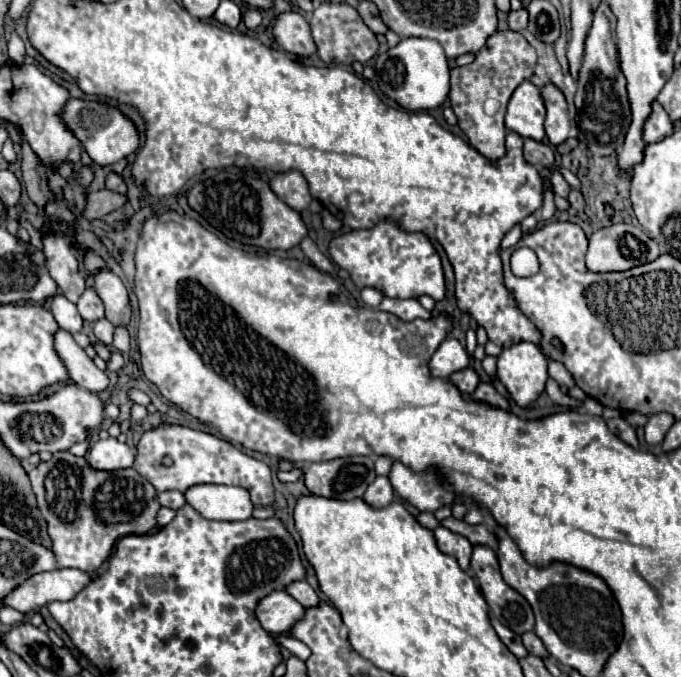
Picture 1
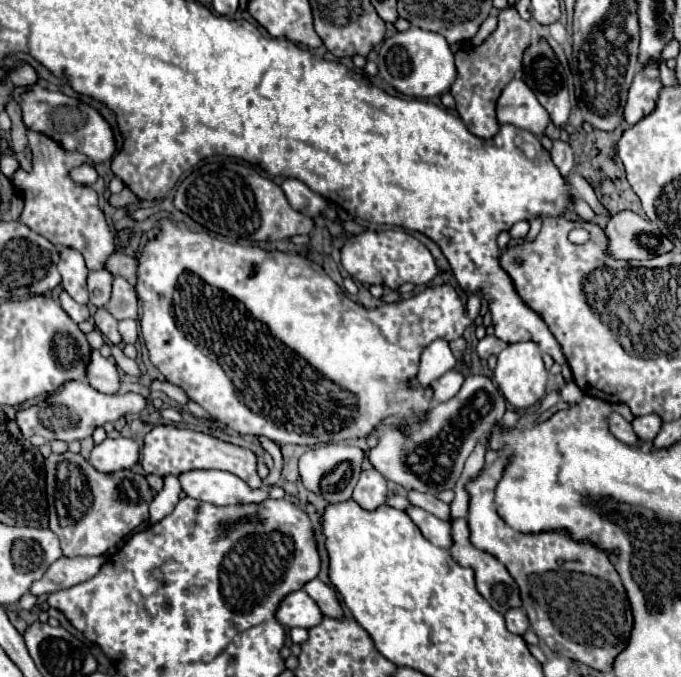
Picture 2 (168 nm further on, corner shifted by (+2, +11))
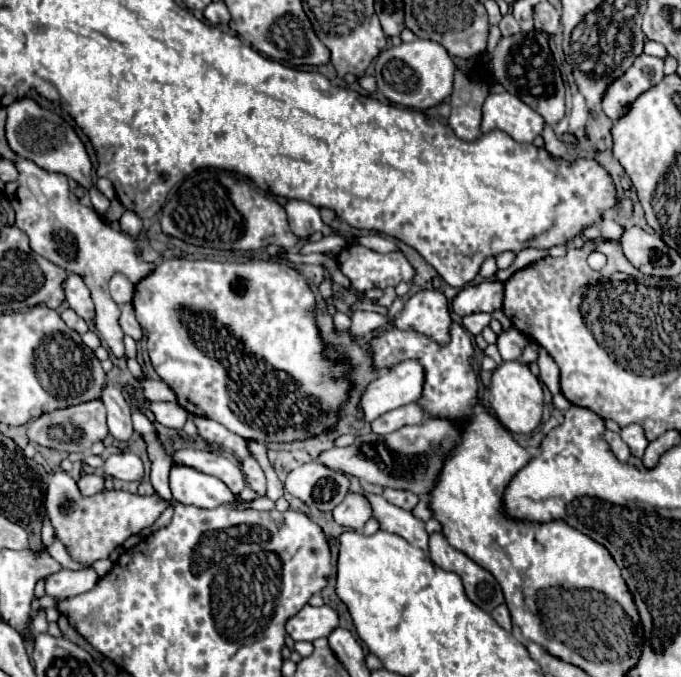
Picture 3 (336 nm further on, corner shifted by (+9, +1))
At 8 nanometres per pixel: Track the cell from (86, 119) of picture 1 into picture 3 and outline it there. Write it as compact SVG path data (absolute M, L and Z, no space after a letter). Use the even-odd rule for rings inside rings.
M27 97L11 103L7 107L7 113L9 113L7 125L5 125L7 143L17 157L29 159L49 173L63 173L69 179L75 179L85 189L89 189L93 185L91 183L93 167L91 167L89 155L87 155L83 143L79 141L79 137L75 135L73 127L69 127L57 113L51 113L51 111L39 107L35 101L31 101Z

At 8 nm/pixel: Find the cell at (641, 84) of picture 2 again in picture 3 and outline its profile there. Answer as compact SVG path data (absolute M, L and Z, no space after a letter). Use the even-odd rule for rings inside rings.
M639 55L633 65L621 75L621 79L615 79L609 85L609 91L605 91L605 99L601 99L603 113L617 121L621 115L627 113L629 105L649 87L659 83L663 79L663 59L651 57L651 55Z

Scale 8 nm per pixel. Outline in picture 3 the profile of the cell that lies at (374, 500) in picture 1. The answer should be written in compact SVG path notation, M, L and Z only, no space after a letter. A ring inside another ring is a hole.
M349 493L333 509L333 519L345 529L353 529L353 531L361 531L369 517L371 517L371 505L361 493Z

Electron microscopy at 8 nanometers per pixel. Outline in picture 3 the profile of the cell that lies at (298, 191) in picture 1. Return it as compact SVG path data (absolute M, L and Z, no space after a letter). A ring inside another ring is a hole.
M291 199L285 205L285 211L287 211L287 217L289 217L291 231L303 241L307 241L309 235L315 233L315 231L321 231L324 236L331 235L334 231L329 226L323 225L319 209L313 207L311 203L307 203L307 201Z

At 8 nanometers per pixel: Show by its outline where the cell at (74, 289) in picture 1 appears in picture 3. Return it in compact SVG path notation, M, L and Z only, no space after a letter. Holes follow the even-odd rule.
M67 275L65 281L65 295L67 295L67 303L69 307L83 317L85 321L93 321L95 319L95 311L93 311L93 301L89 295L89 289L85 287L83 279L79 275Z

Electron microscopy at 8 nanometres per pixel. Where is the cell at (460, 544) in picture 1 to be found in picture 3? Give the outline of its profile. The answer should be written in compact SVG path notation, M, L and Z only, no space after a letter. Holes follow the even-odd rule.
M367 491L363 495L369 499L371 509L373 509L373 517L379 521L379 529L381 531L401 535L413 547L419 547L419 549L427 551L429 535L427 535L425 523L421 519L413 517L411 511L405 511L405 509L399 509L399 507L391 505L381 495L367 493Z

